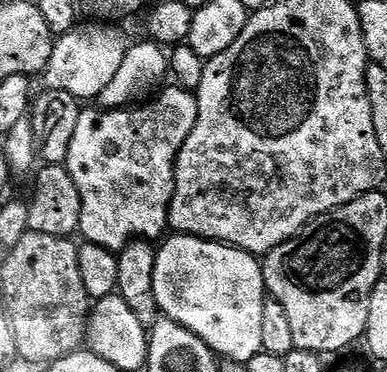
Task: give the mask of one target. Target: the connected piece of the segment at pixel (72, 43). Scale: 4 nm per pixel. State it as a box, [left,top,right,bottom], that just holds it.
[43,23,131,101]

